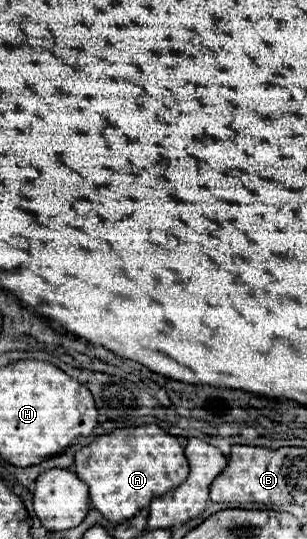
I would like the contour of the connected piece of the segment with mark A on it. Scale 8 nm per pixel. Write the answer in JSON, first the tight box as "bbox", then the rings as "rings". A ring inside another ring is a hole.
{"bbox":[74,425,188,523],"rings":[[[158,425],[116,429],[110,435],[100,435],[76,453],[74,463],[76,475],[90,489],[92,505],[114,523],[128,521],[138,511],[146,509],[152,499],[174,491],[188,477],[184,447]]]}

